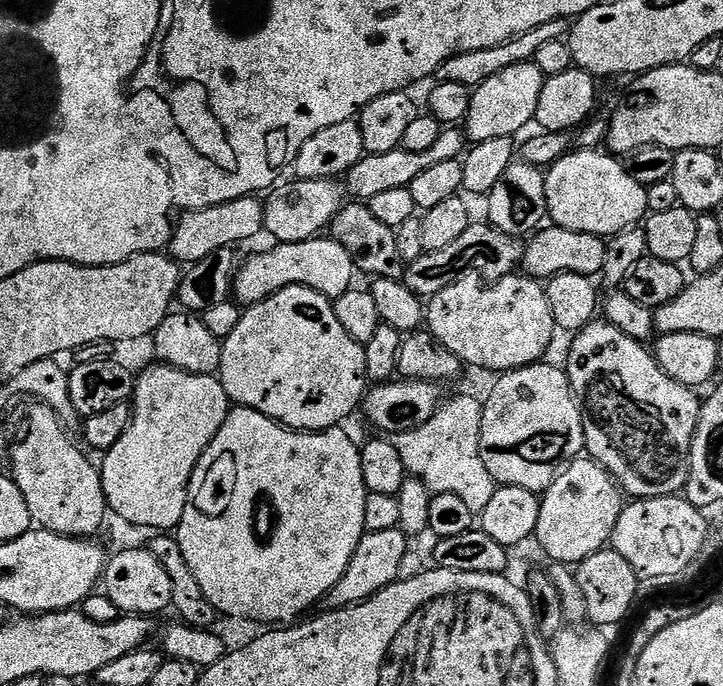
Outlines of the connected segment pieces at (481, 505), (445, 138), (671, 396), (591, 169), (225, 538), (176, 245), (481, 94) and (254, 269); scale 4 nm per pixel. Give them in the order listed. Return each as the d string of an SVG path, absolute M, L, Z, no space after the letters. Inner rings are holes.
M456 396L453 400L445 399L440 409L430 417L422 426L414 430L395 433L391 437L392 445L402 457L402 466L408 471L409 477L420 480L433 494L456 494L466 502L475 514L483 512L489 504L490 498L494 498L497 490L496 479L486 470L486 462L480 457L480 435L482 434L483 403L472 396Z
M448 126L441 131L438 142L434 142L434 146L430 146L430 150L406 150L399 147L386 154L366 154L347 172L347 191L351 195L353 192L356 195L353 197L357 201L367 202L370 198L376 197L377 194L409 188L414 182L414 178L418 178L418 174L423 174L425 170L430 170L430 166L436 166L438 162L460 160L466 152L464 140L466 141L465 133L459 127Z
M597 318L591 324L575 333L571 337L572 349L568 352L568 364L566 363L566 371L568 381L572 387L573 393L580 405L581 412L584 413L584 446L587 455L593 460L597 460L604 469L616 479L617 484L629 497L637 500L649 500L650 498L658 498L659 496L675 496L685 491L688 482L688 455L692 449L692 439L696 433L696 427L700 421L700 410L702 407L701 397L696 397L697 393L693 389L687 388L685 384L678 383L674 378L670 378L660 368L655 355L651 351L648 352L643 343L634 338L630 338L626 334L622 334L622 330L618 330L618 326L608 323L603 318Z
M604 150L569 151L567 156L563 156L558 163L547 169L544 181L546 182L548 216L551 223L558 228L574 230L582 234L594 234L601 238L611 238L622 230L637 227L649 215L646 202L648 189L634 182L634 178L630 178L623 163L615 155Z
M236 406L229 411L226 422L222 422L222 430L218 430L218 434L210 442L210 446L202 454L202 458L190 478L186 510L182 514L182 522L174 529L178 546L182 546L182 558L186 558L186 566L190 566L190 574L194 574L198 586L202 586L202 594L206 594L210 606L214 606L221 617L233 616L236 620L253 620L256 624L268 624L264 626L291 625L293 622L299 621L305 614L311 613L313 611L311 608L315 604L319 605L327 596L328 591L336 585L338 578L342 578L342 574L346 574L346 566L350 566L350 562L358 550L358 542L362 542L365 534L366 498L369 491L366 482L362 482L361 445L355 444L343 432L344 430L343 427L337 426L327 428L324 432L294 432L291 428L277 424L266 414L253 408ZM260 496L269 496L272 499L272 508L276 511L276 529L273 530L268 544L263 544L256 537L255 530L252 529L252 519L256 516L256 503L259 502Z
M243 196L230 202L222 202L213 208L193 208L185 211L184 216L175 221L172 230L170 255L173 260L184 266L202 262L208 256L213 256L218 250L232 248L243 240L252 240L264 229L263 199L256 196Z
M534 62L509 66L507 70L502 70L502 74L486 78L486 82L471 89L466 117L467 135L477 144L490 142L490 138L519 137L519 132L536 119L538 98L542 94L545 79L542 70L538 70Z
M319 236L313 240L277 243L269 252L260 252L236 269L236 279L232 281L232 292L237 304L251 306L261 304L267 296L278 290L302 284L331 300L341 297L355 283L356 267L349 251L337 240Z

